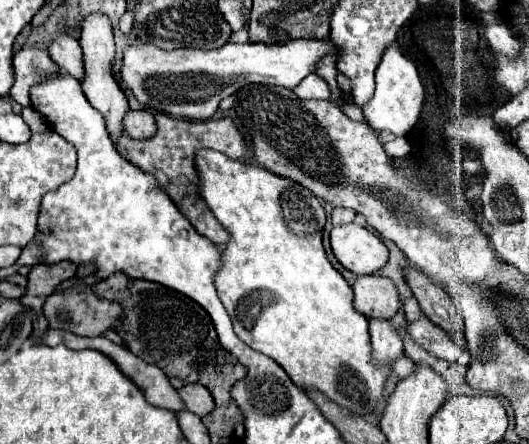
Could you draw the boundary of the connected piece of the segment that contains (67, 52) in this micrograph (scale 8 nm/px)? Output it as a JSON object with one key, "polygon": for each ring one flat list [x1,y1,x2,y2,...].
{"polygon":[[60,36,50,44,50,58,68,74,72,74,76,80,84,78,84,60,82,60,82,48,76,38,72,36]]}

